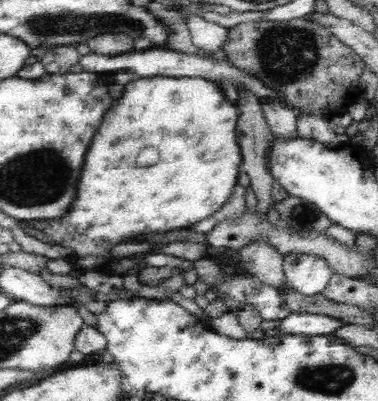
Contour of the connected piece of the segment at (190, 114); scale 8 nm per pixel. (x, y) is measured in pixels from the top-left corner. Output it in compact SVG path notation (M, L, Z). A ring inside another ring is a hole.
M154 75L153 77L139 77L127 83L124 86L121 99L109 109L109 113L105 113L105 119L101 123L101 127L97 129L97 137L93 139L93 143L89 145L89 157L85 157L85 169L81 171L81 197L77 197L77 203L73 201L71 211L60 219L55 220L22 220L33 227L43 231L49 237L53 244L58 244L67 249L74 249L73 257L69 257L66 261L71 263L73 258L85 257L85 255L101 255L101 257L111 257L109 251L119 245L119 243L127 243L131 239L143 237L143 235L157 235L157 233L165 233L183 228L191 228L197 221L207 219L212 216L215 211L219 211L231 193L233 193L235 184L238 183L240 176L240 163L242 161L240 155L240 144L235 141L235 121L237 121L237 111L235 111L234 102L227 100L222 89L215 81L205 78L195 77L169 77L168 75ZM143 147L155 147L159 149L159 163L151 165L151 167L137 167L135 165L135 157Z

